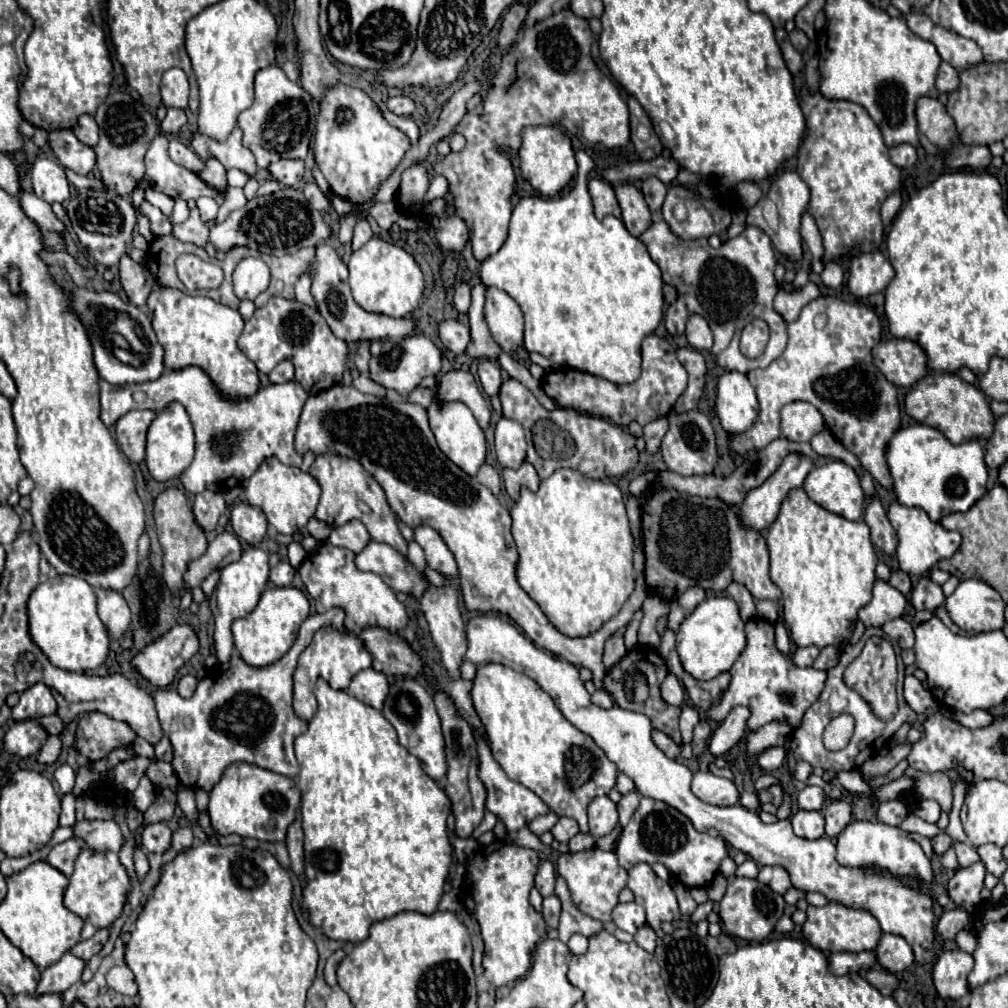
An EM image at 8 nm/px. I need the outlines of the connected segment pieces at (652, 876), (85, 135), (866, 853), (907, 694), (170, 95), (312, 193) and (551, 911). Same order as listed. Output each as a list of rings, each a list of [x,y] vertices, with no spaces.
[[[638,863],[628,871],[628,887],[636,895],[636,903],[646,909],[648,925],[660,929],[662,921],[680,919],[680,909],[670,883],[662,881],[648,863]]]
[[[82,115],[72,131],[88,147],[94,147],[98,143],[98,125],[96,125],[96,121],[94,121],[92,115]]]
[[[852,821],[838,835],[836,849],[838,849],[836,859],[844,867],[876,867],[876,869],[888,871],[894,877],[908,877],[924,883],[934,881],[930,859],[924,855],[922,847],[906,831],[900,831],[898,827],[872,823],[872,821]]]
[[[908,675],[906,681],[904,681],[904,699],[908,701],[908,705],[916,713],[924,713],[924,711],[936,707],[932,693],[928,689],[924,689],[922,683],[914,675]]]
[[[168,69],[162,77],[162,103],[166,107],[188,107],[188,77],[182,69]]]
[[[306,183],[306,187],[304,187],[304,195],[306,195],[306,199],[310,201],[312,207],[316,207],[318,211],[324,211],[324,213],[326,213],[330,201],[328,201],[328,197],[318,189],[316,183]]]
[[[556,895],[546,897],[542,901],[542,917],[548,927],[556,929],[558,927],[558,915],[560,915],[560,899]]]

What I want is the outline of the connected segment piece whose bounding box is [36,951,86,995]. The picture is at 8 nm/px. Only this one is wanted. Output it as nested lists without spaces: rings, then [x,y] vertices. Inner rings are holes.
[[[70,951],[62,955],[62,959],[42,971],[42,981],[38,983],[38,995],[44,993],[64,993],[68,987],[80,981],[84,971],[84,959],[72,955]]]

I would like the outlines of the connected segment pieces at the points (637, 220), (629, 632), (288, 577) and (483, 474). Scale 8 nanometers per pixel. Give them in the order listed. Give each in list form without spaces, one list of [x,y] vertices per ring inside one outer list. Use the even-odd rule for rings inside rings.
[[[620,185],[616,187],[616,197],[622,207],[622,221],[626,229],[640,237],[648,225],[652,225],[652,213],[644,201],[644,195],[634,185]]]
[[[642,610],[636,611],[633,617],[634,618],[627,625],[626,632],[624,633],[624,642],[625,642],[627,651],[631,651],[634,649],[634,647],[638,646],[637,632],[638,632],[638,627],[640,625],[640,621],[643,617]]]
[[[280,561],[276,567],[270,569],[270,581],[276,587],[288,587],[294,577],[294,567],[288,561]]]
[[[484,463],[478,473],[476,473],[476,481],[480,481],[482,485],[486,485],[494,495],[500,493],[500,475],[496,473],[496,469],[488,463]]]

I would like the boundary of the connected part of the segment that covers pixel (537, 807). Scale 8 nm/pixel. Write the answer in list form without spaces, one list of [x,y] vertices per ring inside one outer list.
[[[478,739],[478,759],[480,759],[480,779],[482,783],[486,785],[486,791],[488,791],[488,799],[486,799],[486,809],[492,811],[506,827],[508,833],[512,831],[520,831],[524,825],[528,825],[534,817],[538,815],[546,815],[550,809],[548,805],[538,797],[534,795],[530,789],[526,789],[524,785],[512,781],[506,777],[506,773],[500,769],[500,765],[494,761],[492,753],[490,753],[490,747],[484,739]]]

